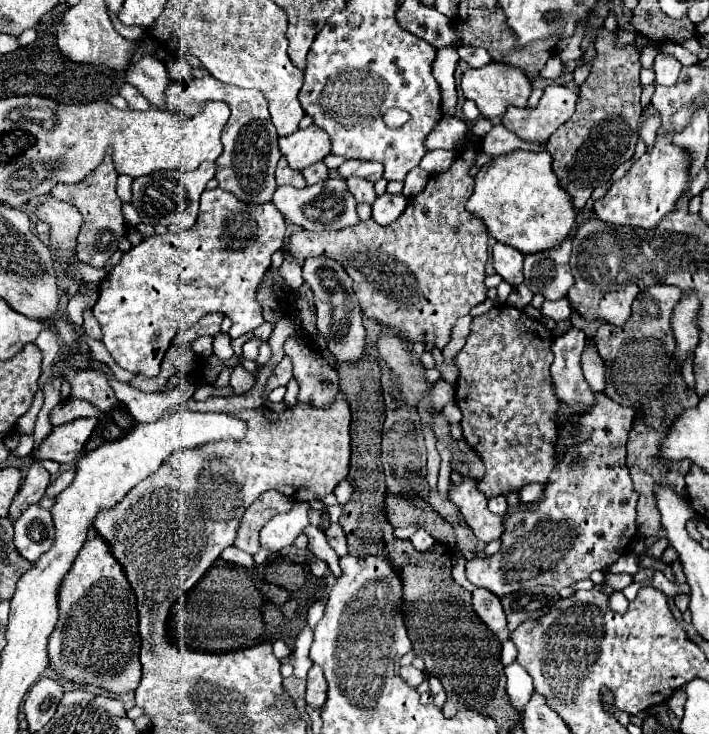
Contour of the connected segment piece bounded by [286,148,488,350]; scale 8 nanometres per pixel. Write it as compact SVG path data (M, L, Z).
M476 148L458 152L452 168L430 176L426 188L390 226L380 226L370 218L338 232L304 230L290 236L286 250L298 262L320 254L340 260L354 280L366 318L398 330L408 342L424 342L442 350L450 342L454 322L482 304L488 292L484 286L488 232L484 222L464 208L474 190L468 170L476 154Z

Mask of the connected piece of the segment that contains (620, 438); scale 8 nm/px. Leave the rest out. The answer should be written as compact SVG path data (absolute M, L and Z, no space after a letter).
M596 394L596 404L590 406L578 424L562 422L558 426L556 440L556 464L544 486L542 500L504 516L502 546L494 556L472 558L466 562L466 578L480 588L492 590L496 596L516 592L520 588L532 588L538 584L562 590L578 580L590 578L594 570L608 570L624 552L630 550L636 538L636 502L634 484L630 482L630 470L626 466L626 442L630 426L634 422L634 410L624 408L610 400L606 394Z

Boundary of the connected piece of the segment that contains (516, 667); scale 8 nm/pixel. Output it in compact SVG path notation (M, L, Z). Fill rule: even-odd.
M510 664L506 668L506 678L508 678L508 698L510 698L510 704L516 706L516 710L522 714L526 702L530 700L530 694L534 692L532 688L532 678L528 676L528 672L518 664Z

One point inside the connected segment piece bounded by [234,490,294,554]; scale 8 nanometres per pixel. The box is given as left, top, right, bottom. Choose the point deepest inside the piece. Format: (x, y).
(268, 504)

